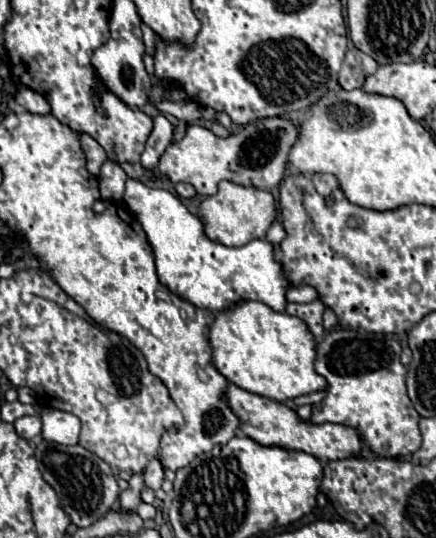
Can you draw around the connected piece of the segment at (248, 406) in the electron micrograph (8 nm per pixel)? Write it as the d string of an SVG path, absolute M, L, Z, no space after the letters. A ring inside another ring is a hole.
M228 383L228 389L224 391L222 399L230 405L234 415L238 417L240 431L244 431L250 439L254 439L256 443L264 447L284 447L292 451L304 451L308 455L314 455L320 463L346 459L346 457L358 457L360 451L364 449L364 441L356 429L346 427L346 425L334 425L334 423L302 421L298 413L292 411L290 407L278 401L248 393L236 387L234 383Z

